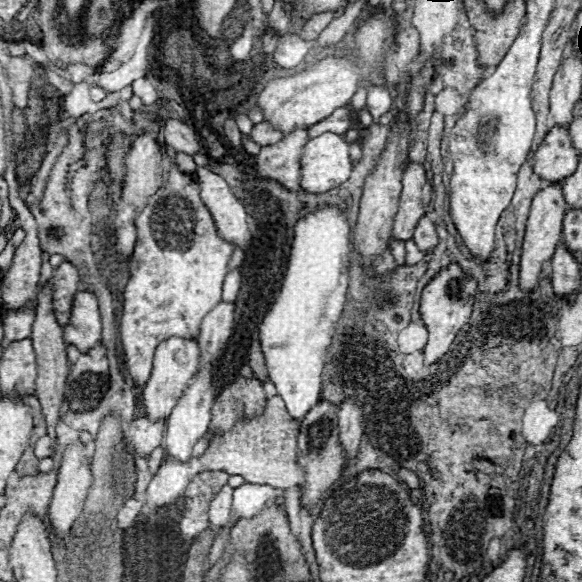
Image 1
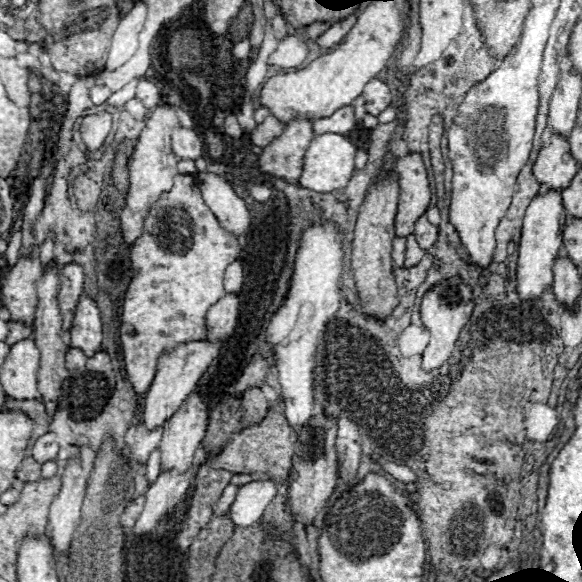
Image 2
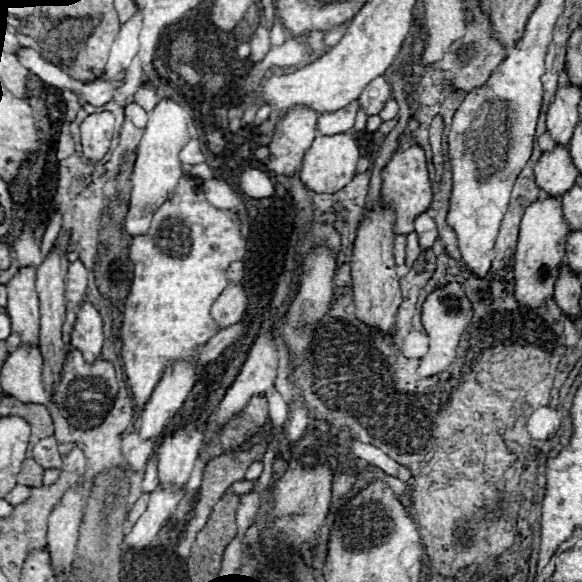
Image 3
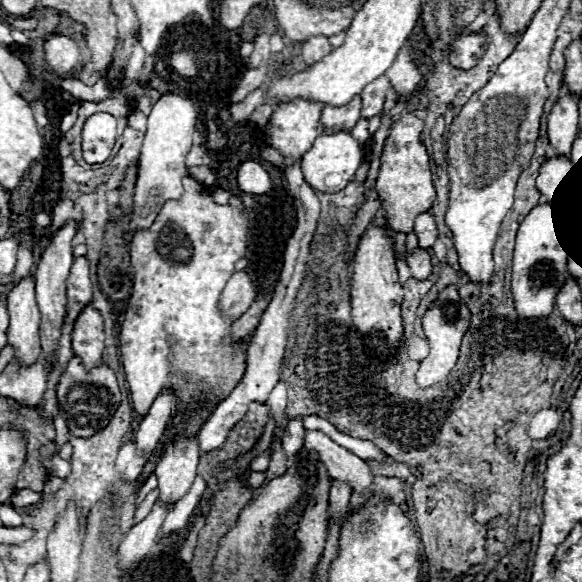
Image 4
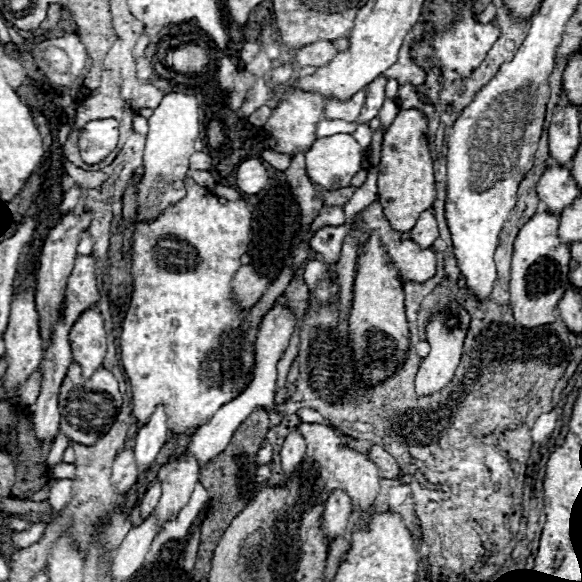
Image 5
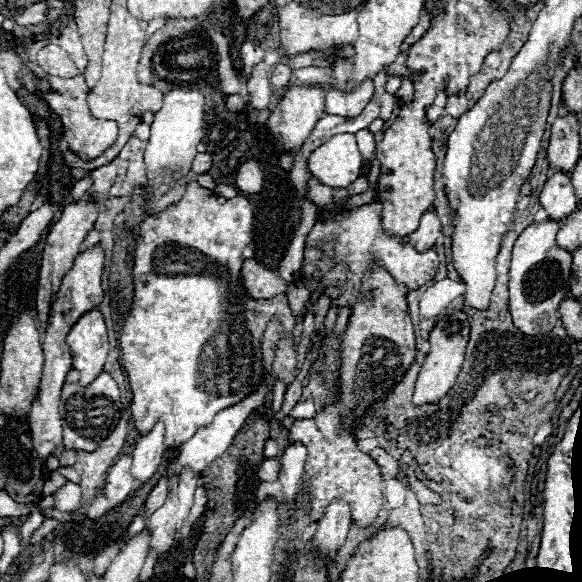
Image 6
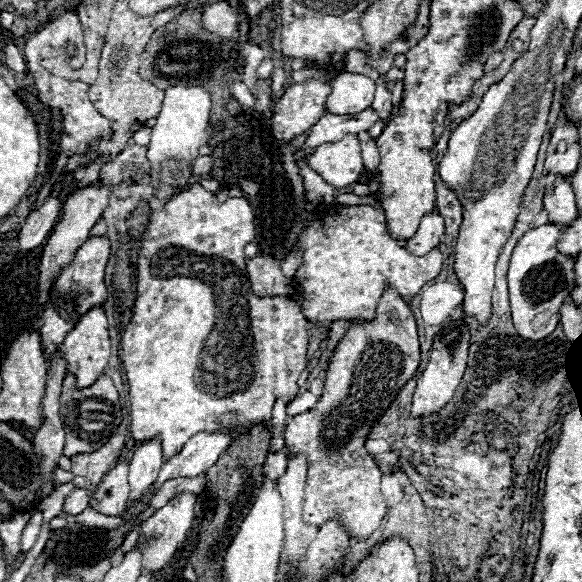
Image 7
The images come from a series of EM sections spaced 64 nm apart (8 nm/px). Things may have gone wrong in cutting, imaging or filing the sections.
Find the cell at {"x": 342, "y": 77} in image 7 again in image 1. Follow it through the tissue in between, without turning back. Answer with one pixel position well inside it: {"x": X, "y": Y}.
{"x": 339, "y": 122}

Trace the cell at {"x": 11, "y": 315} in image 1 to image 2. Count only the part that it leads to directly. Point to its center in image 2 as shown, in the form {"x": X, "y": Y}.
{"x": 18, "y": 331}

